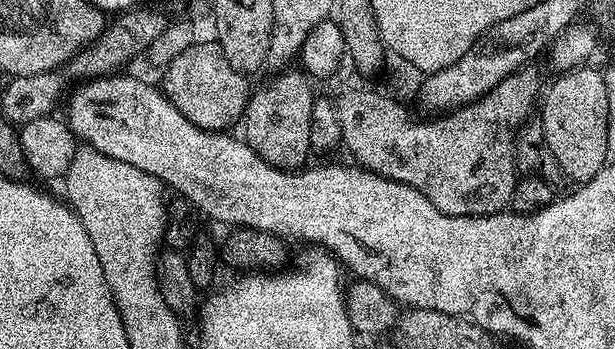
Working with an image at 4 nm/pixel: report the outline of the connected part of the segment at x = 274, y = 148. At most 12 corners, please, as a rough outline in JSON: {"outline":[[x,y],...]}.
{"outline":[[283,71],[250,94],[241,137],[265,163],[298,171],[313,153],[316,94]]}

